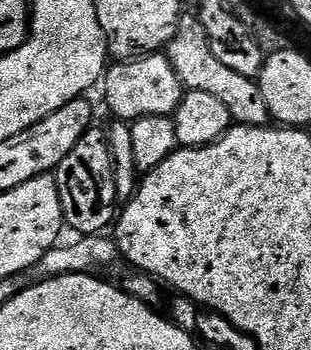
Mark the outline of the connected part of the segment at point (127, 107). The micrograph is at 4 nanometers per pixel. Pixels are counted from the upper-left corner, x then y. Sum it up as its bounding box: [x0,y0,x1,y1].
[102,52,185,123]

